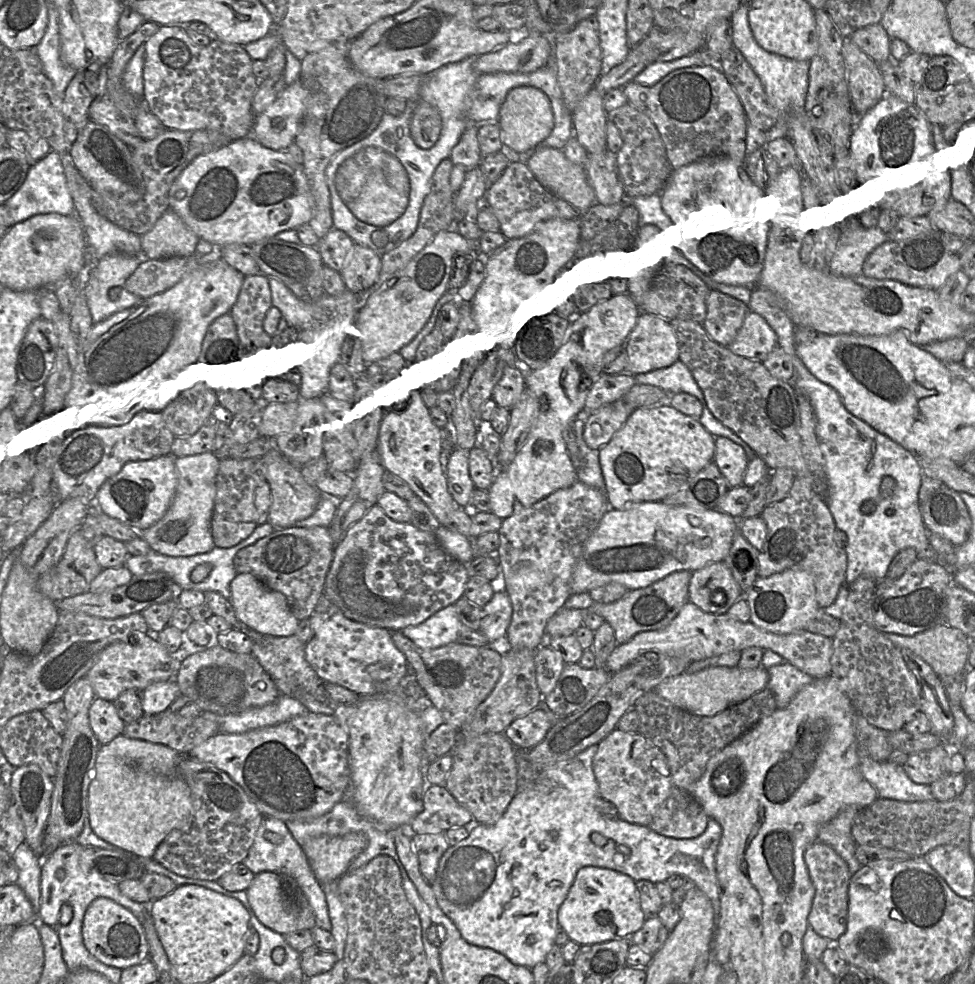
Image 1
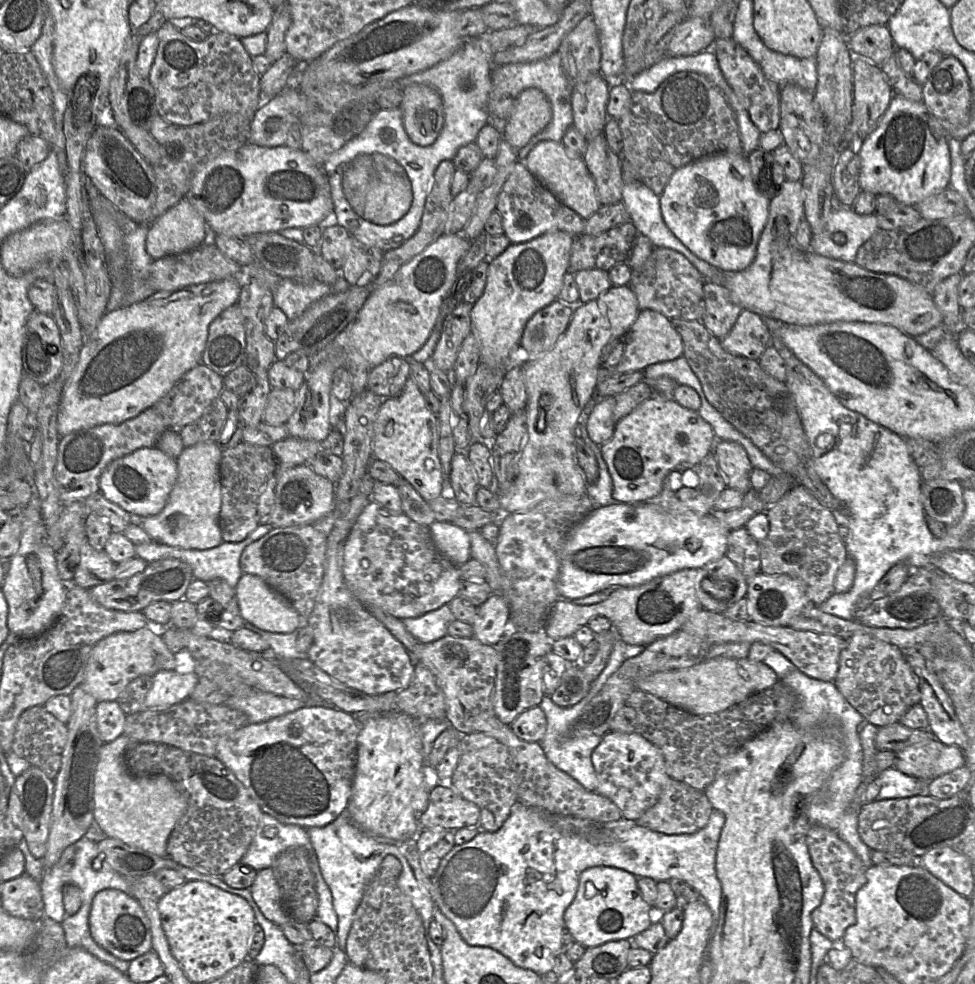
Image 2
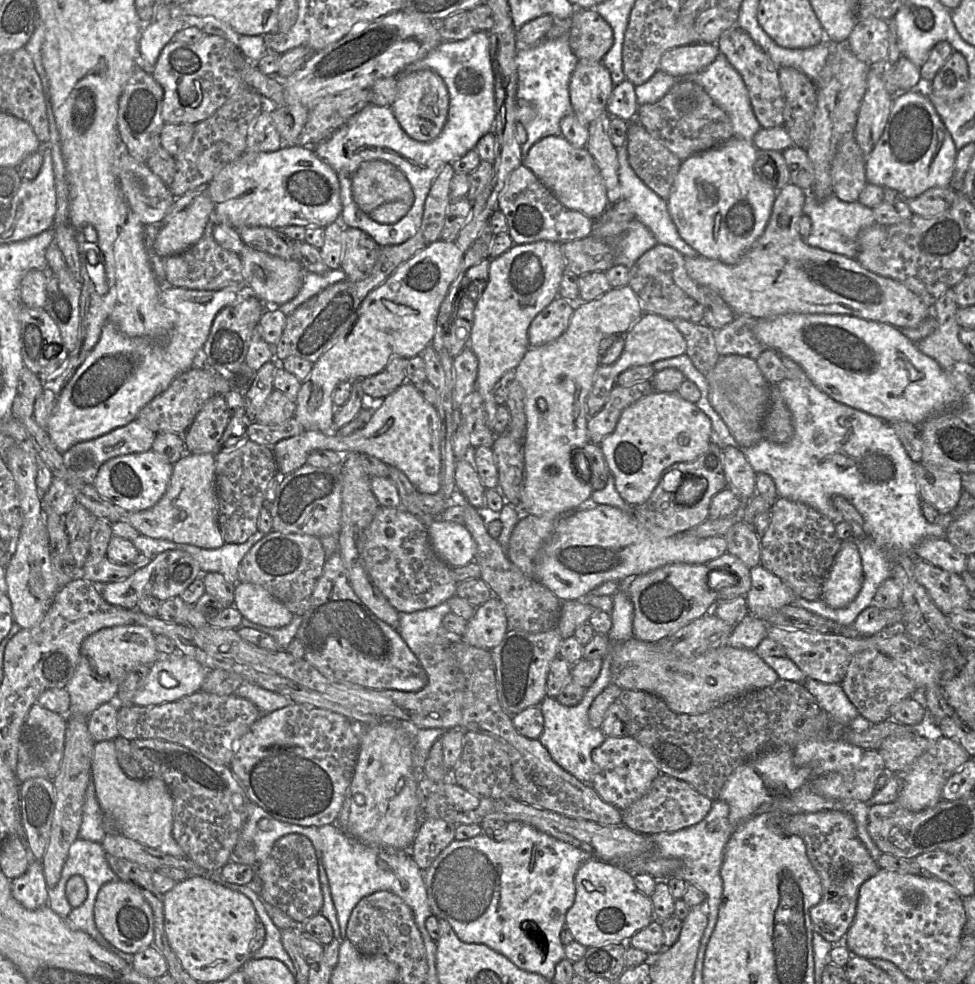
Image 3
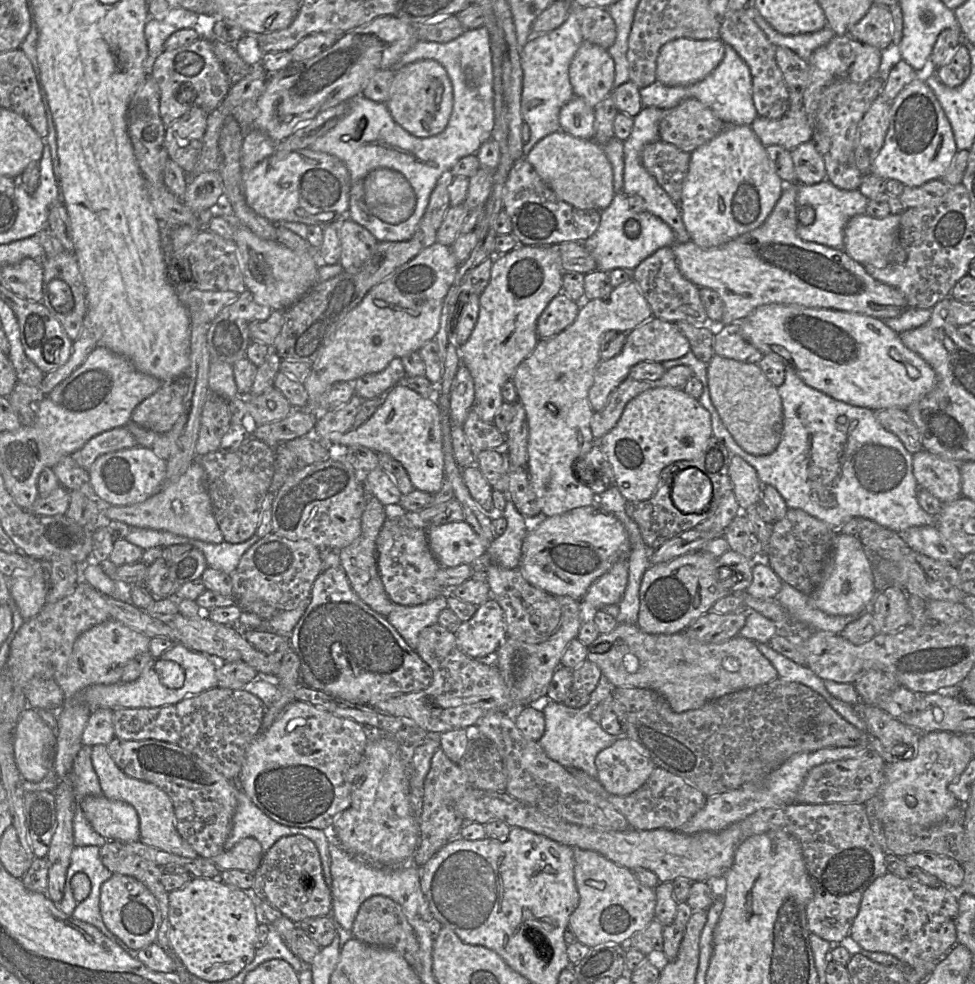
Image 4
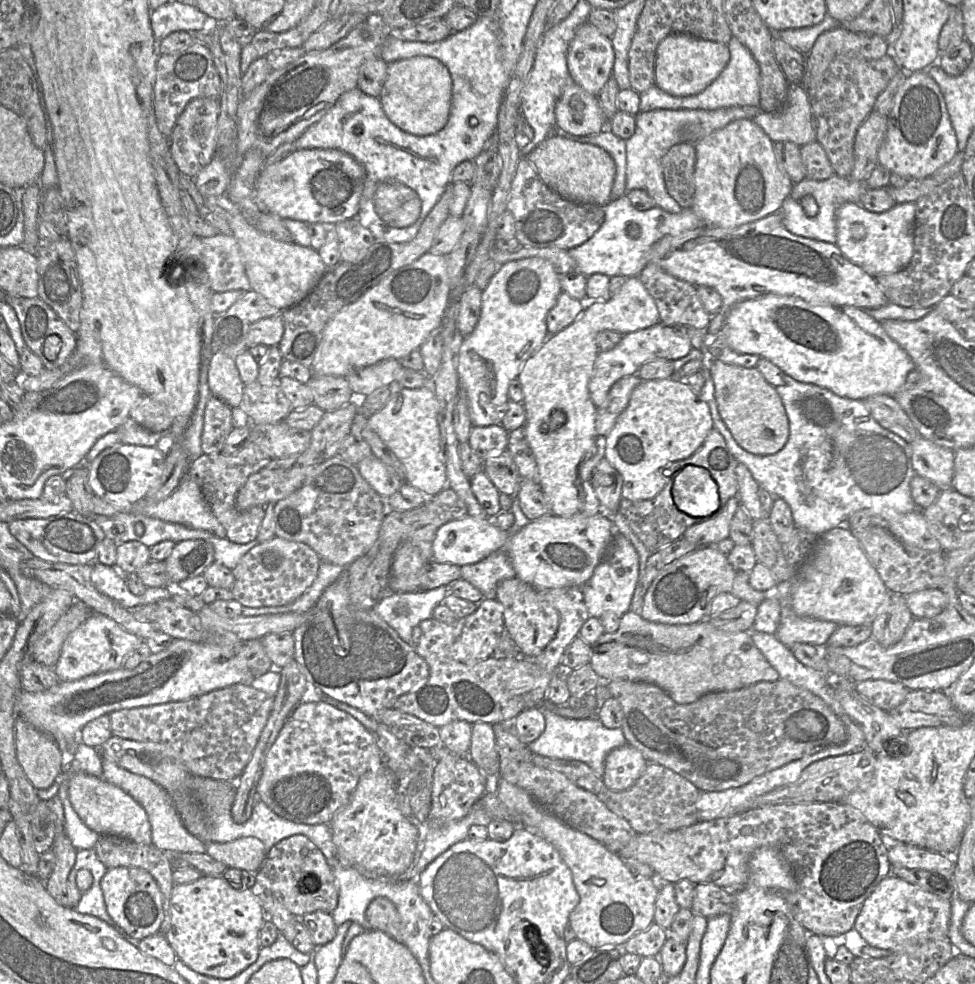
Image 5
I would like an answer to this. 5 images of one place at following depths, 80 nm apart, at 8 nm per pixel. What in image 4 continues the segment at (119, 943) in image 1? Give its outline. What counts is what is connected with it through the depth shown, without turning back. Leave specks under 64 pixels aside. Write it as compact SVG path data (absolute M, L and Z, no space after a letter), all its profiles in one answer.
M113 873L101 885L99 906L104 925L129 949L140 950L156 941L160 924L157 903L151 892L137 879Z

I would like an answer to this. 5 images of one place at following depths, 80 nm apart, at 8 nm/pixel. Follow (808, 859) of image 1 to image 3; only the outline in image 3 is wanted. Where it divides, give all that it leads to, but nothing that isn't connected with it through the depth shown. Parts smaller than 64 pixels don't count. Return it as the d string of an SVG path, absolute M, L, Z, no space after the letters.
M826 810L790 815L785 817L785 829L804 840L807 856L820 877L822 898L809 911L813 932L835 943L854 921L861 885L876 875L880 867L858 837L855 821L845 812Z

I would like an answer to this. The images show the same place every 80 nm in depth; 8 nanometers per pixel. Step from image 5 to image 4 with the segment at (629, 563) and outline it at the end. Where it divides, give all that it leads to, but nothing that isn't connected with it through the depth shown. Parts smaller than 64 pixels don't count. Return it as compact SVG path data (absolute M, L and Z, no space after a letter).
M621 559L591 584L583 599L580 599L583 600L583 606L587 611L596 611L607 605L619 604L625 593L628 577L628 559Z

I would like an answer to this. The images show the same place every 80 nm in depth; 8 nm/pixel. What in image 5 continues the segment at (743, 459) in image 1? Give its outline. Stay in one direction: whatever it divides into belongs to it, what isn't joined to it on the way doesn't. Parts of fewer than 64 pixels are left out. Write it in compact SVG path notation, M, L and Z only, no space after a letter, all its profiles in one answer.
M738 463L735 472L738 481L737 497L740 505L753 520L767 519L767 514L760 502L759 484L748 467L743 463Z

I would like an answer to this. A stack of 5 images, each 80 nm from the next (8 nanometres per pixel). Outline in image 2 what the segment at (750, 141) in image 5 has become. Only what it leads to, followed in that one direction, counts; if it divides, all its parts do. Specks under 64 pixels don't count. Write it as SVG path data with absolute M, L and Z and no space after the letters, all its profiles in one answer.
M715 153L677 169L659 197L665 224L698 258L722 272L745 270L754 261L770 198L756 188L745 153Z

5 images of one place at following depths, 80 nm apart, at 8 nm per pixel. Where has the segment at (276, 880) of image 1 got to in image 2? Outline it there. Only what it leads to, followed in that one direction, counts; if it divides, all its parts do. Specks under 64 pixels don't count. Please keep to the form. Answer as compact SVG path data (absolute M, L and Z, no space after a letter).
M272 868L257 871L249 889L254 902L266 919L277 926L294 919L283 906L280 888Z

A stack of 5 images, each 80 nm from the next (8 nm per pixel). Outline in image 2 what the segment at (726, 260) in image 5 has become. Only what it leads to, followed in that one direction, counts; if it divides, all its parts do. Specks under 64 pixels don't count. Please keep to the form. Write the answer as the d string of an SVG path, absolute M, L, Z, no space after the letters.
M786 180L780 187L779 191L774 197L770 199L769 215L767 223L762 231L757 245L757 254L754 261L749 267L742 271L723 272L722 285L728 290L732 300L741 306L743 309L751 310L763 318L773 318L781 323L800 325L800 326L814 326L819 324L828 324L835 322L864 322L873 324L891 325L899 329L902 333L915 338L922 335L932 328L942 325L942 315L937 309L933 296L922 288L912 284L911 282L895 275L875 273L858 266L855 262L844 262L841 260L831 259L819 255L811 249L801 250L795 241L795 235L800 221L804 218L804 191L800 181Z

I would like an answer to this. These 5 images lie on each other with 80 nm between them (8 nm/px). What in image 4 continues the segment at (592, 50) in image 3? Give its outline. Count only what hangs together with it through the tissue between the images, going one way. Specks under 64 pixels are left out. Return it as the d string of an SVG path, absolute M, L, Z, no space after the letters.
M585 7L578 13L583 41L609 49L617 33L615 21L606 8Z

